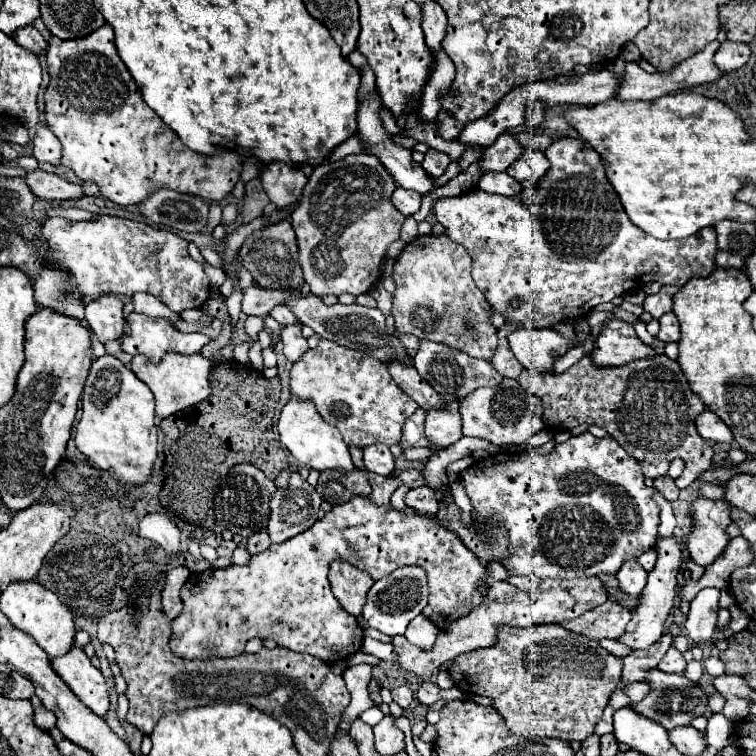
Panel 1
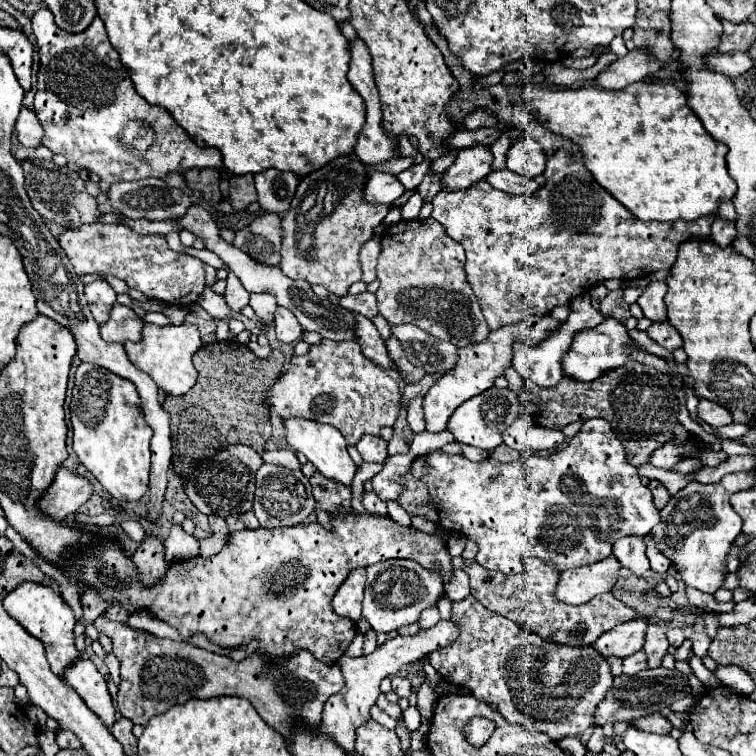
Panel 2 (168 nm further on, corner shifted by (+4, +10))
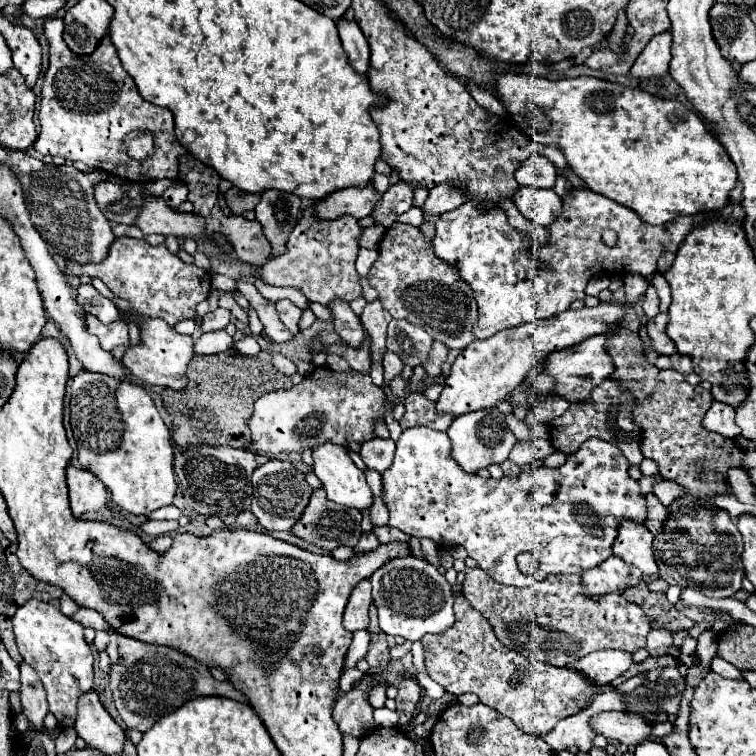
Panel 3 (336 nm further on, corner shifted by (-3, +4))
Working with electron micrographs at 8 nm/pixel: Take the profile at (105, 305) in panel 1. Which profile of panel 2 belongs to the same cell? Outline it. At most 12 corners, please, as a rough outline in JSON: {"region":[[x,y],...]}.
{"region":[[106,281],[84,287],[88,307],[98,323],[108,319],[116,291]]}

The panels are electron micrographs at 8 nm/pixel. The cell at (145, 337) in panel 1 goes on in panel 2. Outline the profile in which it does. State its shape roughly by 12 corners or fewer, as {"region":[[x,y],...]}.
{"region":[[114,303],[110,319],[100,325],[104,341],[138,341],[140,317]]}

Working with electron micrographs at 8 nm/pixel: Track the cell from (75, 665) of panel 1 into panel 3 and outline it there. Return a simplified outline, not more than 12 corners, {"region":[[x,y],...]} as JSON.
{"region":[[95,689],[79,697],[75,729],[89,747],[115,755],[125,731]]}

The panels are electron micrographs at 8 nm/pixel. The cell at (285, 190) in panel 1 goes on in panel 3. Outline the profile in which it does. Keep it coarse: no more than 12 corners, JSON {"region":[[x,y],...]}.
{"region":[[263,193],[255,213],[271,257],[283,253],[301,217],[301,199]]}

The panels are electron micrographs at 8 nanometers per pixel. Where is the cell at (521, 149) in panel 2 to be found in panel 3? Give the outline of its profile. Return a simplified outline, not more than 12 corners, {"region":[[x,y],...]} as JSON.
{"region":[[533,153],[515,171],[519,185],[551,189],[557,169]]}

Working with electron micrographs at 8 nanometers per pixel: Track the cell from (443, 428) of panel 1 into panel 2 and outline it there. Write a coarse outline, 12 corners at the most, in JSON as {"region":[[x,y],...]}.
{"region":[[532,315],[458,349],[456,365],[424,397],[426,429],[494,385],[512,345],[542,343],[562,325]]}

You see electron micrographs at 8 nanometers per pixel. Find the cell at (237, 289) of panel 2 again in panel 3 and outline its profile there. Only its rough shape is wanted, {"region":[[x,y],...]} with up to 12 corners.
{"region":[[219,307],[205,315],[201,327],[205,333],[223,329],[233,317]]}

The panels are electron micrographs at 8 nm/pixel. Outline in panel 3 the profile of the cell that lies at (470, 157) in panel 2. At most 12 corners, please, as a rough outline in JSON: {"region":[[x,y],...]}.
{"region":[[451,183],[429,191],[423,211],[441,215],[463,205],[463,191]]}

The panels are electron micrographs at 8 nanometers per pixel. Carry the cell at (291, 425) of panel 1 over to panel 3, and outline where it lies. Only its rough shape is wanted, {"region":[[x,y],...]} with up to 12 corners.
{"region":[[313,447],[327,499],[359,511],[373,505],[365,473],[345,447]]}

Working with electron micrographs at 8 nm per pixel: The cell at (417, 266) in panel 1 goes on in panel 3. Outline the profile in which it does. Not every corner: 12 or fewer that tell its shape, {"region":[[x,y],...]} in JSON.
{"region":[[393,223],[369,283],[393,319],[463,351],[475,295],[419,227]]}

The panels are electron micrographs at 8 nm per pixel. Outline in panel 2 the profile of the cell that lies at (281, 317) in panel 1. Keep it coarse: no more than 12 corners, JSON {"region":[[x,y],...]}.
{"region":[[250,293],[260,321],[272,323],[278,303],[270,293]]}

